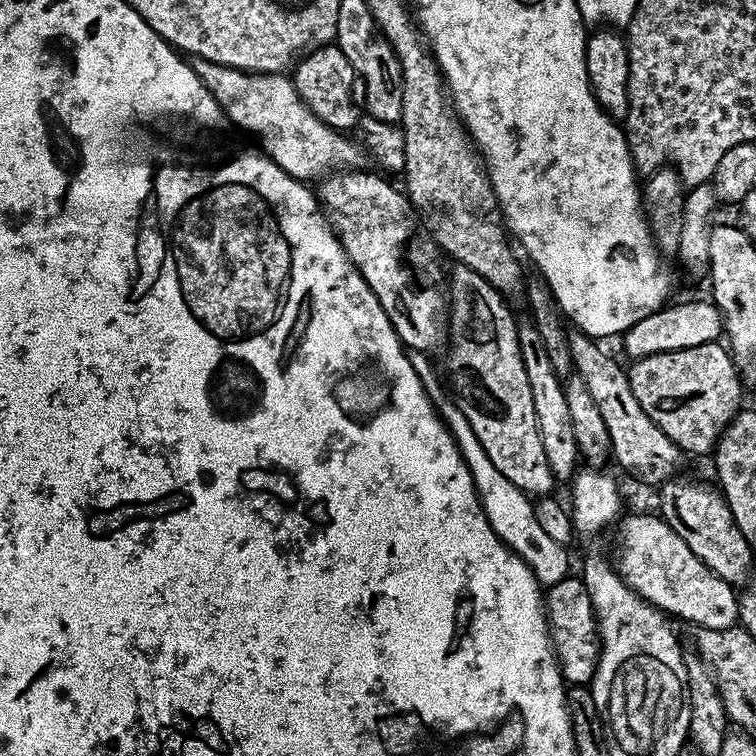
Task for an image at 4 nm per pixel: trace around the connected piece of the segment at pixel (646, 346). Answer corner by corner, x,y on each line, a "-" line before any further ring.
704,298
704,300
688,300
685,304
669,303
658,311
650,313
646,318
634,322
634,326
630,326
623,332
622,341
624,340
624,352
629,356
629,361
635,362
650,354
715,344
721,336
720,312
711,299

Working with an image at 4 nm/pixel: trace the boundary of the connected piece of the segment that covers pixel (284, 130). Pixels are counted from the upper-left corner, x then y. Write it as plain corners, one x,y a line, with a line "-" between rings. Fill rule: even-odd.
197,59
194,67
206,90
210,90
210,94
223,108
225,117
229,121
233,120
242,131
249,132
260,143
257,144
259,151
263,152
269,160
274,161
279,168
291,166
290,171
295,180
316,182
325,174
331,174
337,170
359,169
363,165
360,163
366,160
365,153
351,135
322,122
322,118
318,118
318,114
314,114
314,110
310,110
310,106
306,106
306,102
300,100
295,84
287,75
278,72
243,72
237,68
202,59

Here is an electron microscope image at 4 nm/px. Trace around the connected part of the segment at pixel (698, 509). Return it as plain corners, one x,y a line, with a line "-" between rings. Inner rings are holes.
670,479
659,489
659,513
676,534
686,542
686,545
698,556
706,567
712,569
720,579
735,588
743,587
750,578
750,568
754,553
742,537
737,523
733,521
729,506
723,498
723,493
717,487
712,487
694,480

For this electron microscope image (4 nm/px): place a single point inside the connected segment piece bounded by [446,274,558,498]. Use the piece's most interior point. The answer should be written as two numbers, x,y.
485,376

